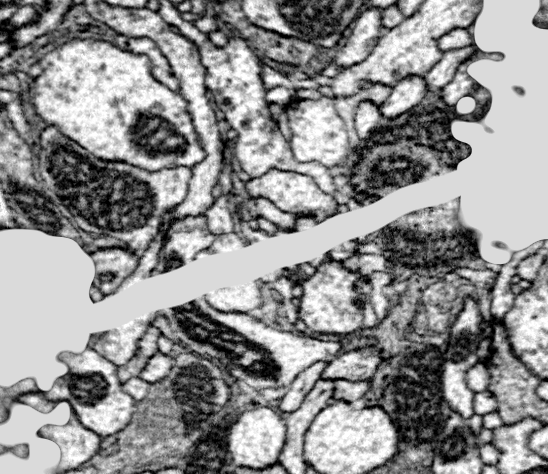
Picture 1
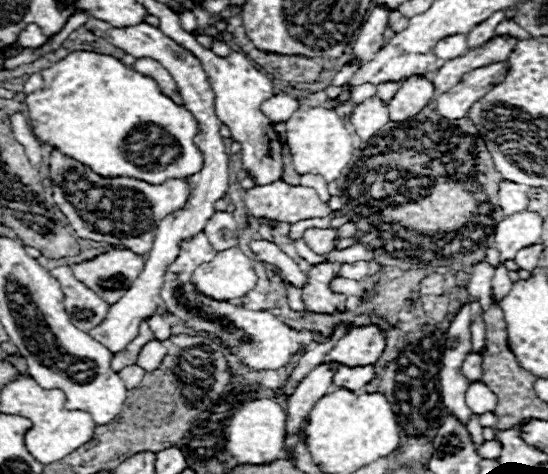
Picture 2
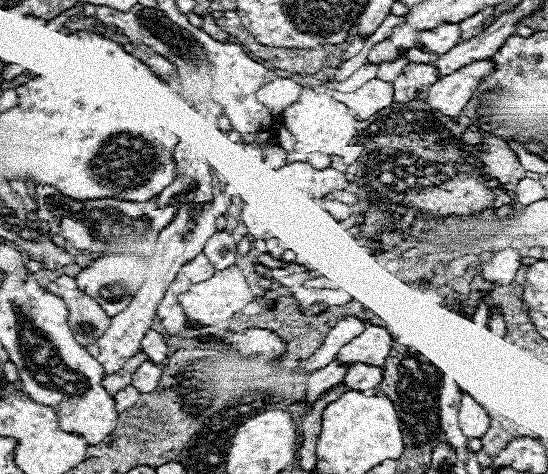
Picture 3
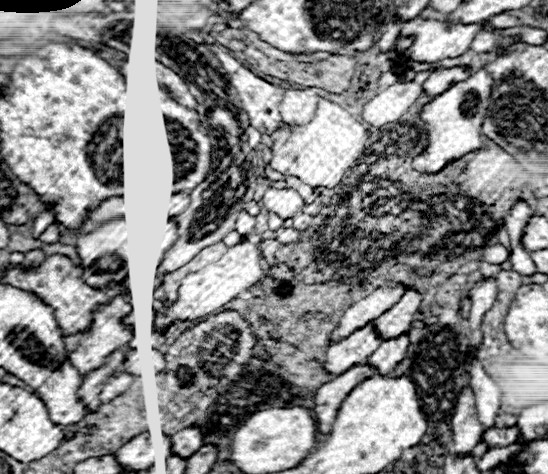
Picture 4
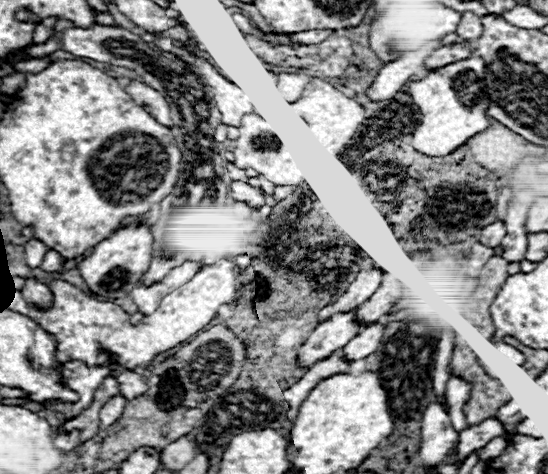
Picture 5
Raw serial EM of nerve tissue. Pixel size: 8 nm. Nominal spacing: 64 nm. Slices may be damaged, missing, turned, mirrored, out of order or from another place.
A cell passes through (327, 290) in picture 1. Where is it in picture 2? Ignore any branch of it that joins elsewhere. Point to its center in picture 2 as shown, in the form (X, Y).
(319, 299)

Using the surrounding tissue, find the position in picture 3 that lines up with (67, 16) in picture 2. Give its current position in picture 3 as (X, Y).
(69, 0)

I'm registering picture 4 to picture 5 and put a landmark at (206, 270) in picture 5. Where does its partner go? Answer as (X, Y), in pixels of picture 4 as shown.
(232, 250)

